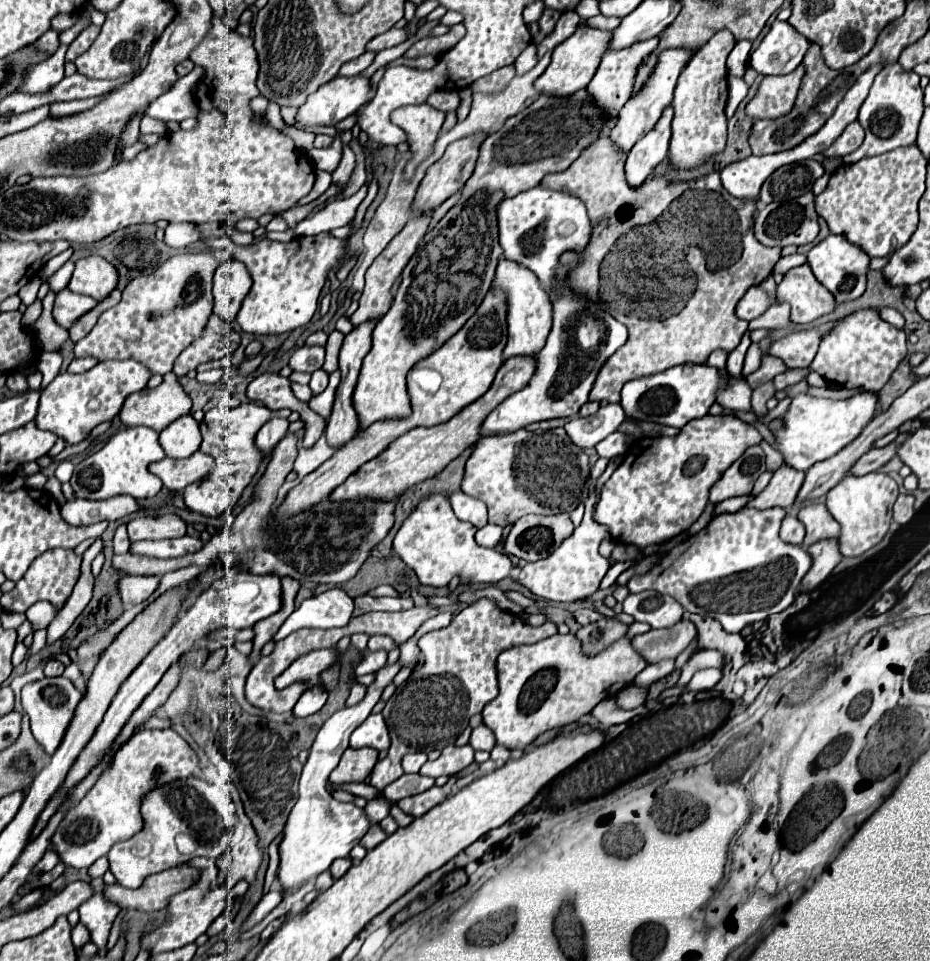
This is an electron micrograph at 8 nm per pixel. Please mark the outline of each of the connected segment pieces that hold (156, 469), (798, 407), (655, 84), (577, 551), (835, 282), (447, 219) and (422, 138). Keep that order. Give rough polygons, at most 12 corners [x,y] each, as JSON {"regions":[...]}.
{"regions":[[[196,451],[186,459],[164,457],[150,473],[164,487],[184,491],[204,479],[214,459]],[[800,393],[776,433],[784,461],[806,471],[852,443],[878,393]],[[666,49],[620,111],[612,143],[628,153],[670,105],[692,53]],[[582,523],[550,557],[526,563],[518,581],[550,601],[580,601],[600,589],[610,561],[606,525]],[[846,235],[808,253],[816,279],[838,303],[866,289],[870,257]],[[502,193],[456,203],[404,267],[352,395],[412,413],[408,371],[478,311]],[[400,107],[392,121],[408,133],[406,177],[432,151],[444,113]]]}

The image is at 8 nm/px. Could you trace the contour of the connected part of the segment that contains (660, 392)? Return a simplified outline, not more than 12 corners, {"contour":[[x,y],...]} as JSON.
{"contour":[[676,365],[622,389],[626,415],[684,427],[728,387],[716,367]]}

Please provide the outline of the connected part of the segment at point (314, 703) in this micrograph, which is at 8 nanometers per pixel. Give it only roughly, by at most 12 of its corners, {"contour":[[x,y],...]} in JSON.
{"contour":[[322,687],[307,690],[293,715],[304,718],[324,706],[329,693]]}

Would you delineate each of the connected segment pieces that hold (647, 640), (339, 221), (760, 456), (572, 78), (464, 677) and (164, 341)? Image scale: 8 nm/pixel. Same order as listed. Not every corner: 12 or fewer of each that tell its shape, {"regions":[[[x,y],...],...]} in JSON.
{"regions":[[[692,621],[632,637],[650,663],[676,659],[696,637]],[[368,185],[336,199],[300,223],[302,235],[346,225],[366,197]],[[754,445],[710,489],[720,503],[748,495],[766,471],[764,451]],[[578,27],[534,81],[540,95],[586,89],[610,39]],[[480,599],[426,633],[388,699],[388,755],[444,749],[498,695],[502,651],[558,633]],[[210,251],[132,279],[74,345],[170,373],[214,309]]]}

